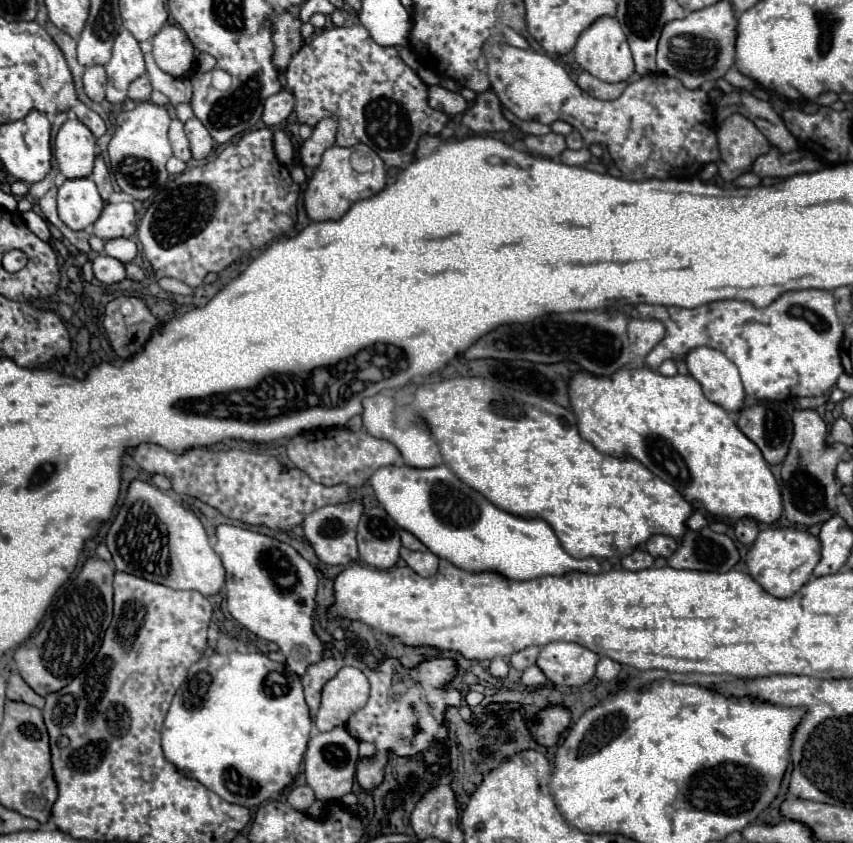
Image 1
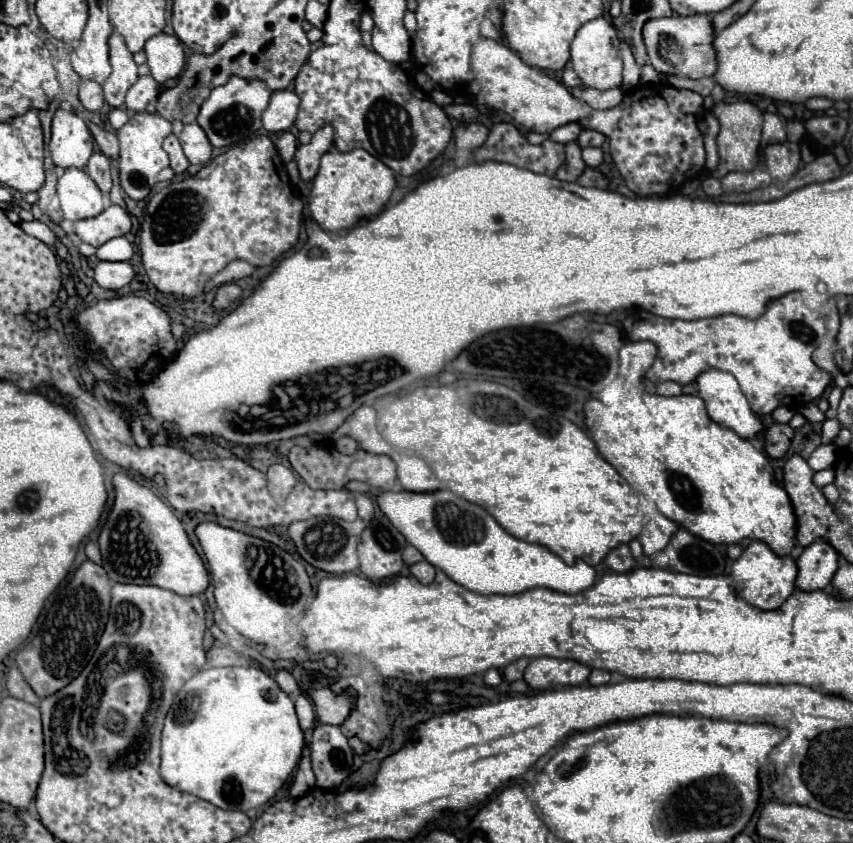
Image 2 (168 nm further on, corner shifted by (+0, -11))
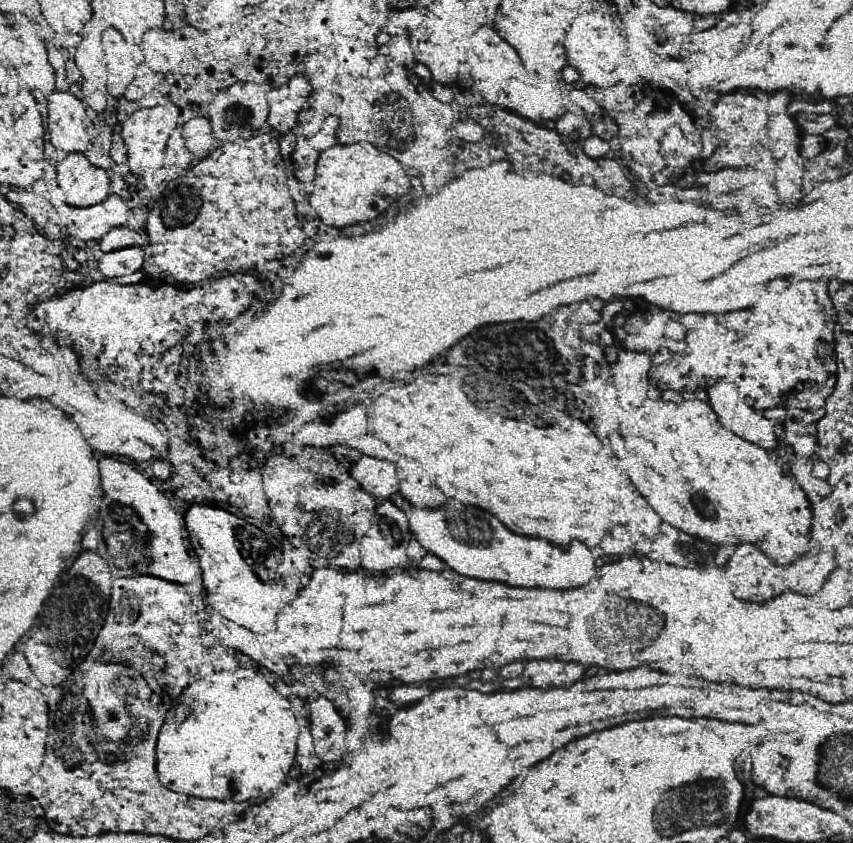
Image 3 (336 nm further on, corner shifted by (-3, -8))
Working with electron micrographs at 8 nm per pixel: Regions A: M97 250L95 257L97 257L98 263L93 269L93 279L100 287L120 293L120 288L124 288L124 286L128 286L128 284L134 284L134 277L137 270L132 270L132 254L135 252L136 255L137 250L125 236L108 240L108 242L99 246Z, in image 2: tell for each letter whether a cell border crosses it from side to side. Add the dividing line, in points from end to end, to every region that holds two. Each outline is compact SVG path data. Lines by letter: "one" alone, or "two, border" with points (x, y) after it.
A: two, border (98, 261), (115, 261), (131, 262)

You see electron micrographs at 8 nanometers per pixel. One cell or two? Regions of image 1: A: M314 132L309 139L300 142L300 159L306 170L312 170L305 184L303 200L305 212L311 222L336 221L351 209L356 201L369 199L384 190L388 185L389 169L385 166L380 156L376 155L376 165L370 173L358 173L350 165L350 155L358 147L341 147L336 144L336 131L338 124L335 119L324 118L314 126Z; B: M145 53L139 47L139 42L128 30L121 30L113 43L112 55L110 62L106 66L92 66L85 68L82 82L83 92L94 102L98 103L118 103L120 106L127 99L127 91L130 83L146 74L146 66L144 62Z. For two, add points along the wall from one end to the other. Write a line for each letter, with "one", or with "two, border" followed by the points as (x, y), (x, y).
A: two, border (335, 144), (332, 144), (321, 155), (320, 162), (311, 169)
B: two, border (105, 66), (104, 99), (106, 102)

